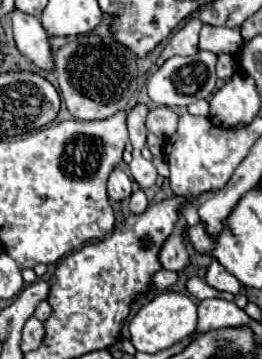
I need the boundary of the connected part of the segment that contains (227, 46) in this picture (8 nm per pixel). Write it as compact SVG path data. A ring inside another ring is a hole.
M204 25L200 31L200 49L212 51L212 53L228 53L234 55L236 49L244 45L244 39L238 29L230 27L210 27Z

